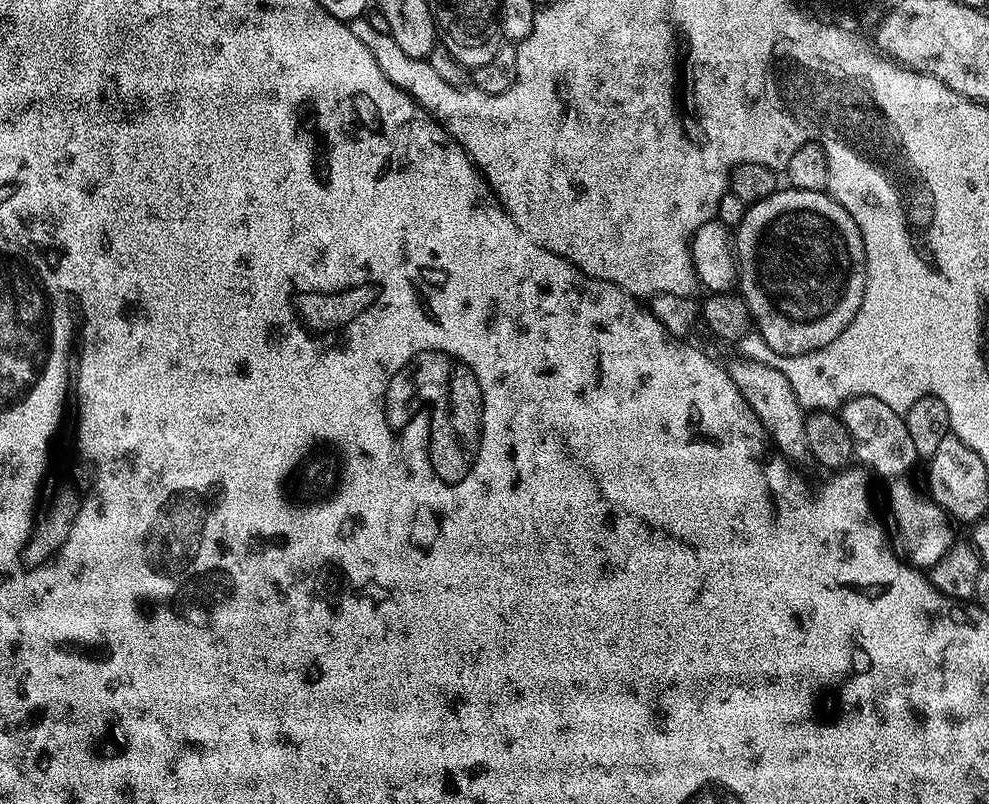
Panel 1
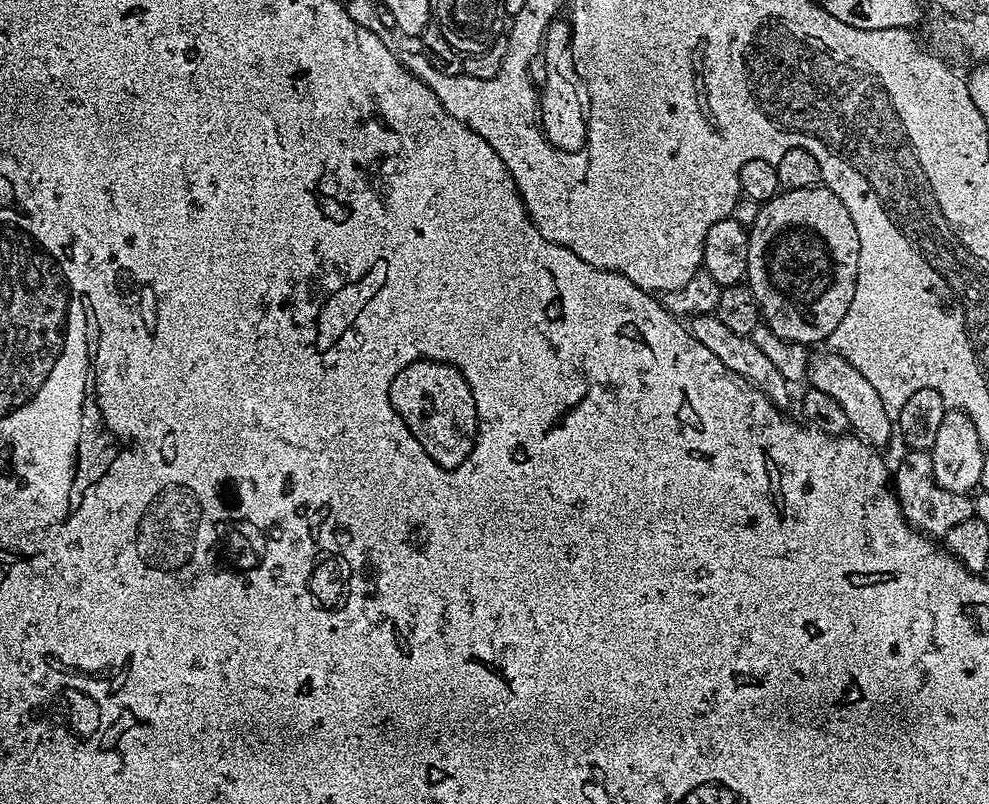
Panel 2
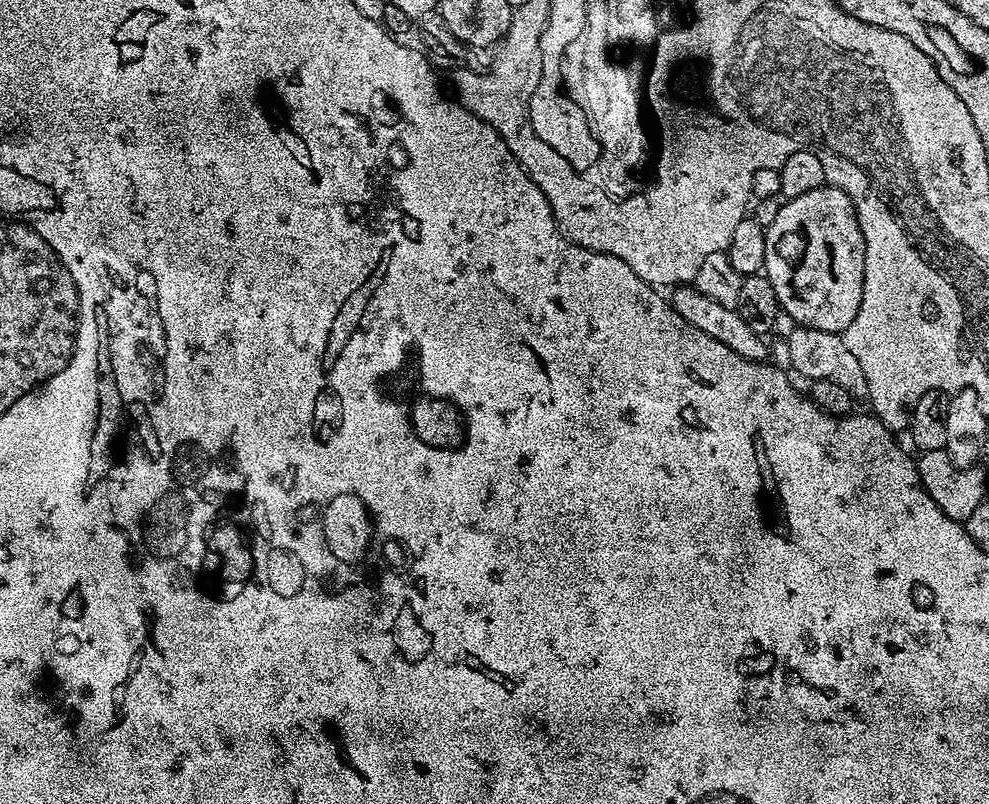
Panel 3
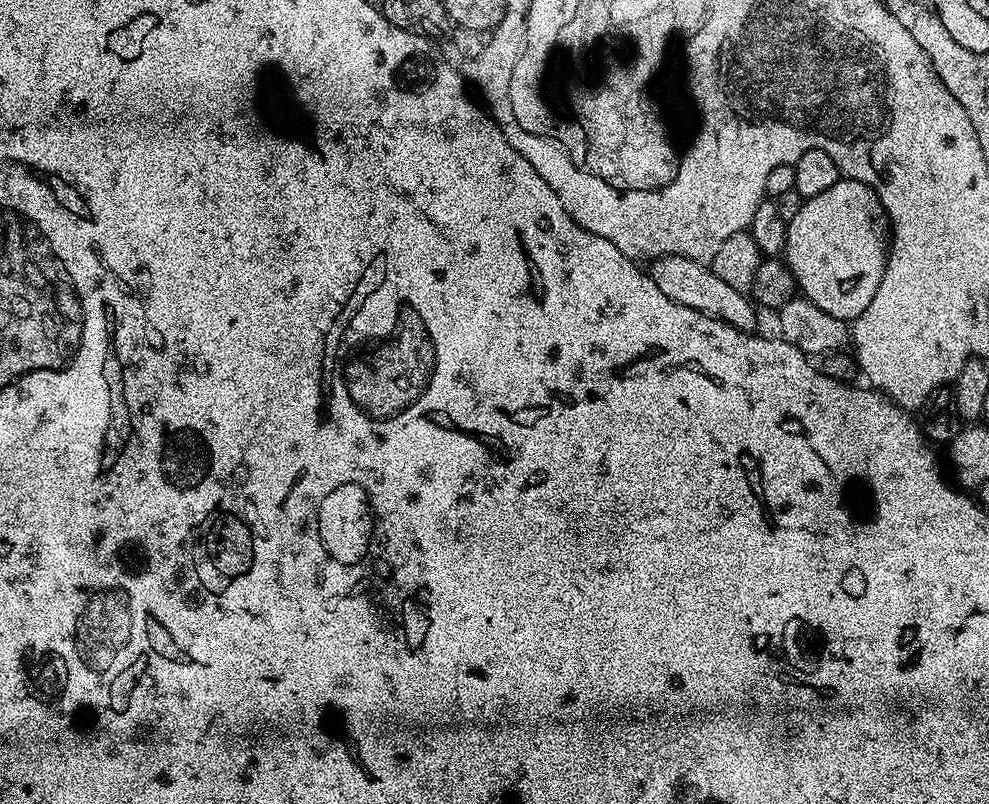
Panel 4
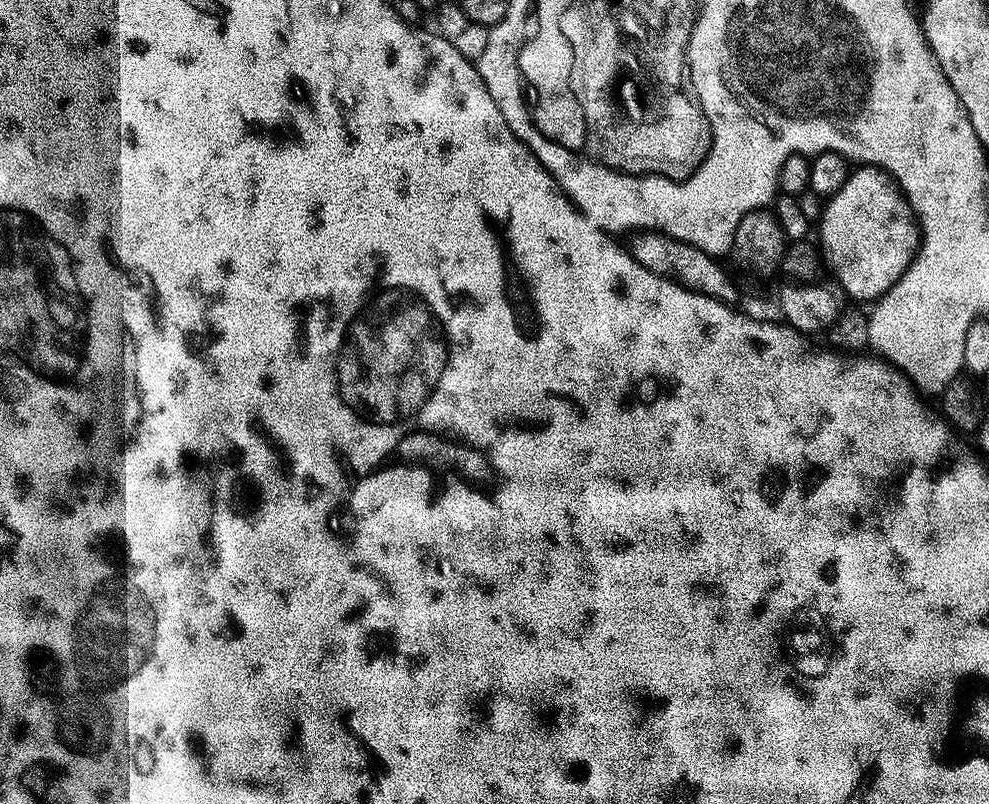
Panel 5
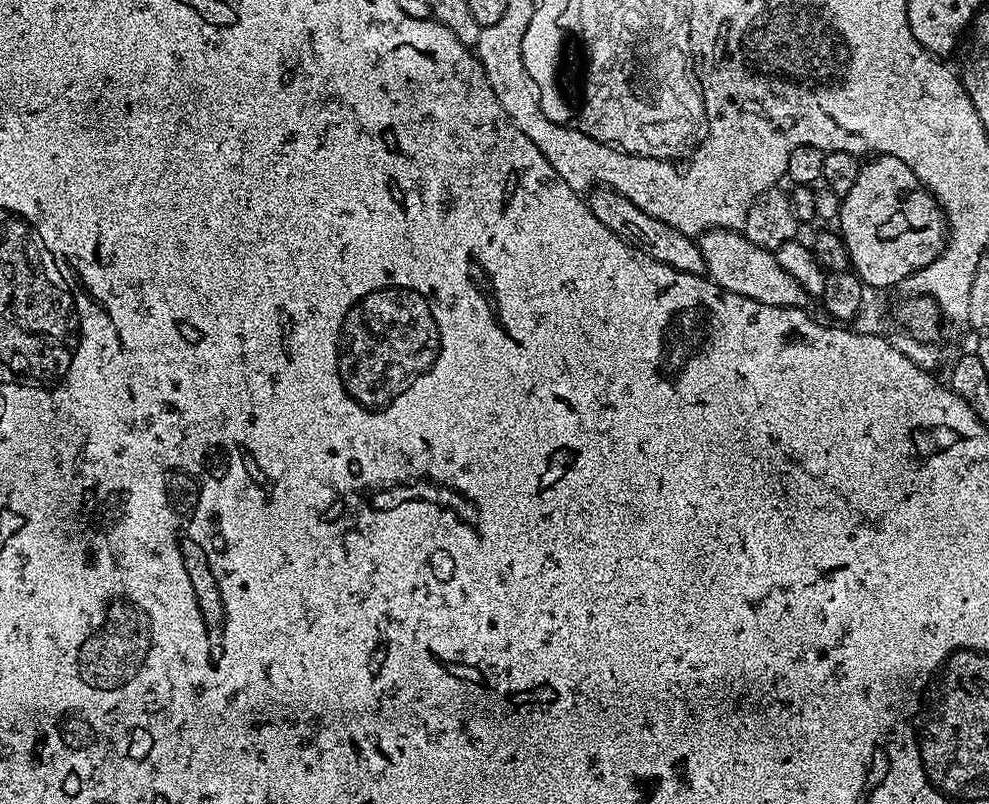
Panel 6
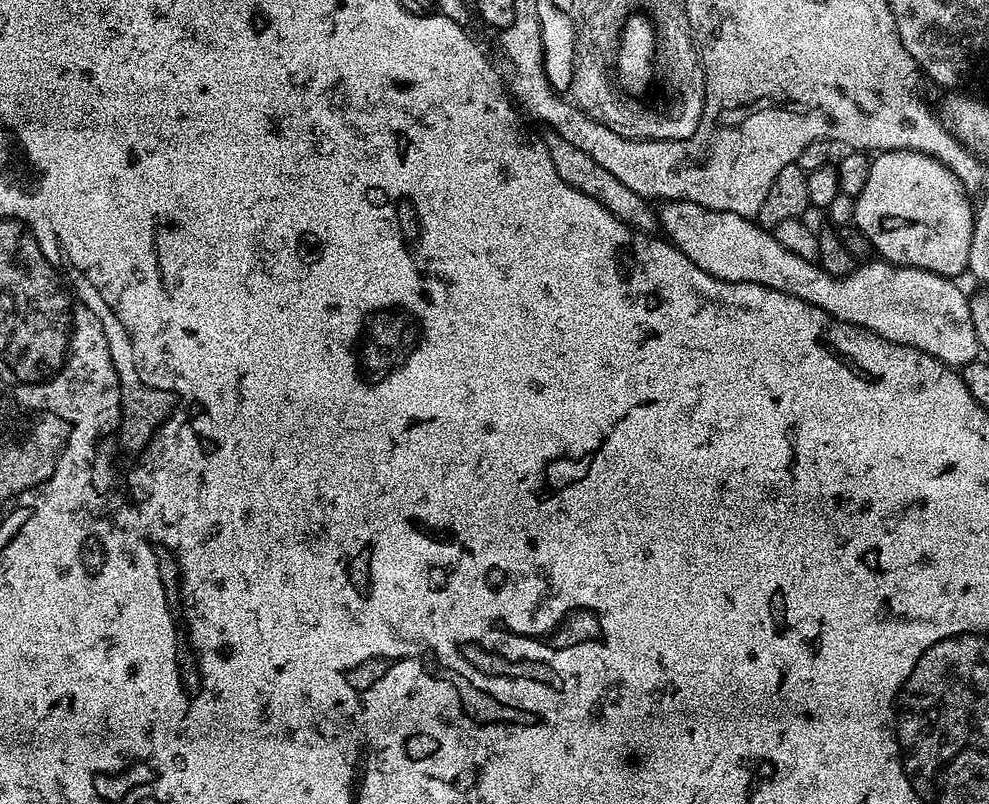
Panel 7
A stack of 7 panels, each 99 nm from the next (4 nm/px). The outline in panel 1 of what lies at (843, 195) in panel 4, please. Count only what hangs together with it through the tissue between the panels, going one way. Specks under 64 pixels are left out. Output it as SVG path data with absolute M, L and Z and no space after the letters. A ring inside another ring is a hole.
M784 186L774 194L759 200L757 204L748 205L747 214L735 229L734 245L738 261L739 295L744 298L746 306L749 307L749 314L752 316L755 331L764 339L766 346L770 346L770 350L774 350L783 356L801 356L807 352L818 350L822 346L834 342L834 338L838 338L838 334L842 334L842 330L846 330L846 326L850 326L854 314L858 314L858 310L862 306L862 294L864 293L864 282L866 279L862 234L858 230L854 218L850 218L848 211L836 200L833 200L827 191L815 192L814 190L800 190Z

